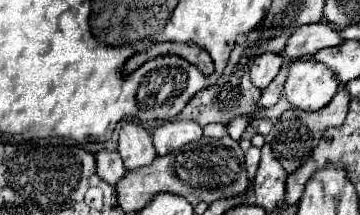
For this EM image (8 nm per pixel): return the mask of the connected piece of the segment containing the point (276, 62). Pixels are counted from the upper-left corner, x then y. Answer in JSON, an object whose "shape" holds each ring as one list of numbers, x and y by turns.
{"shape":[[264,52,262,56,256,58,252,70,250,70,250,80,256,88,264,90,280,72,284,58,280,54,272,54,272,52]]}

